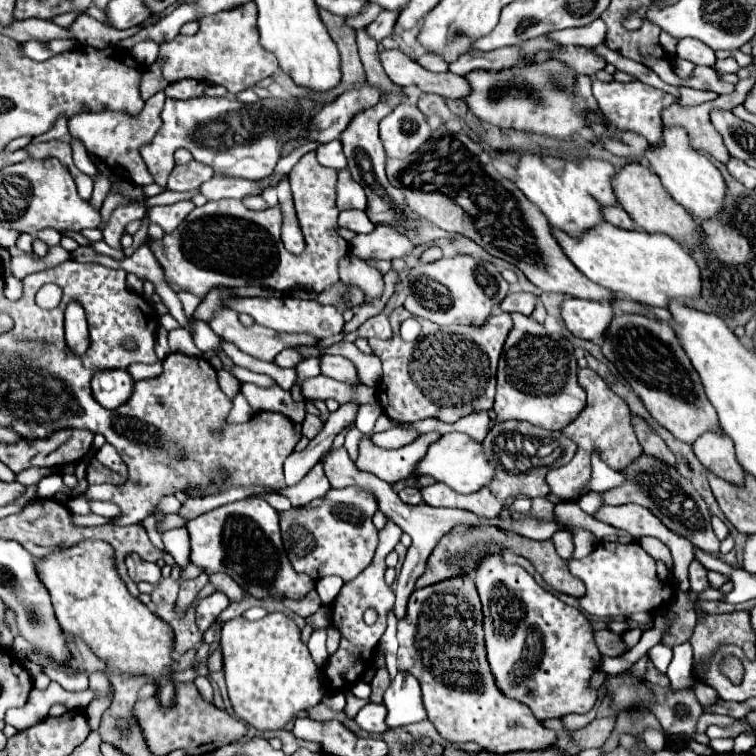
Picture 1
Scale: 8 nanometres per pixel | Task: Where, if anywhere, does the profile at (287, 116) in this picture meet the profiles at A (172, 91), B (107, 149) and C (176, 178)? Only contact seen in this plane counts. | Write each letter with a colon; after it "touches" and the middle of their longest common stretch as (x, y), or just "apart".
A: touches (184, 100)
B: touches (150, 141)
C: touches (205, 164)

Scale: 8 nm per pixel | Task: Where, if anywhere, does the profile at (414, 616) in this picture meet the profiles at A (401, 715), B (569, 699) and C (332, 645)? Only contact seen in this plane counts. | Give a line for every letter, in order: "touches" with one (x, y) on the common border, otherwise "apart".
A: touches (419, 687)
B: touches (488, 662)
C: apart

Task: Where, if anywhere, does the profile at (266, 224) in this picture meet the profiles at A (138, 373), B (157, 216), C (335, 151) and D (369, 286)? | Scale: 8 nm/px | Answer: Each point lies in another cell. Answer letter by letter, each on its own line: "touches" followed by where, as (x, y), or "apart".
A: apart
B: touches (181, 222)
C: touches (322, 164)
D: touches (338, 263)

